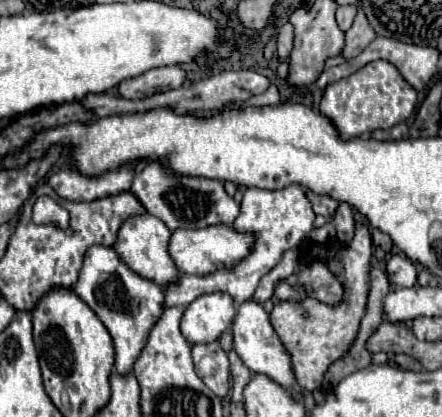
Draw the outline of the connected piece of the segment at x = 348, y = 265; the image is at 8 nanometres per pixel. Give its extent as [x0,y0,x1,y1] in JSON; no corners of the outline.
[271,227,373,391]

